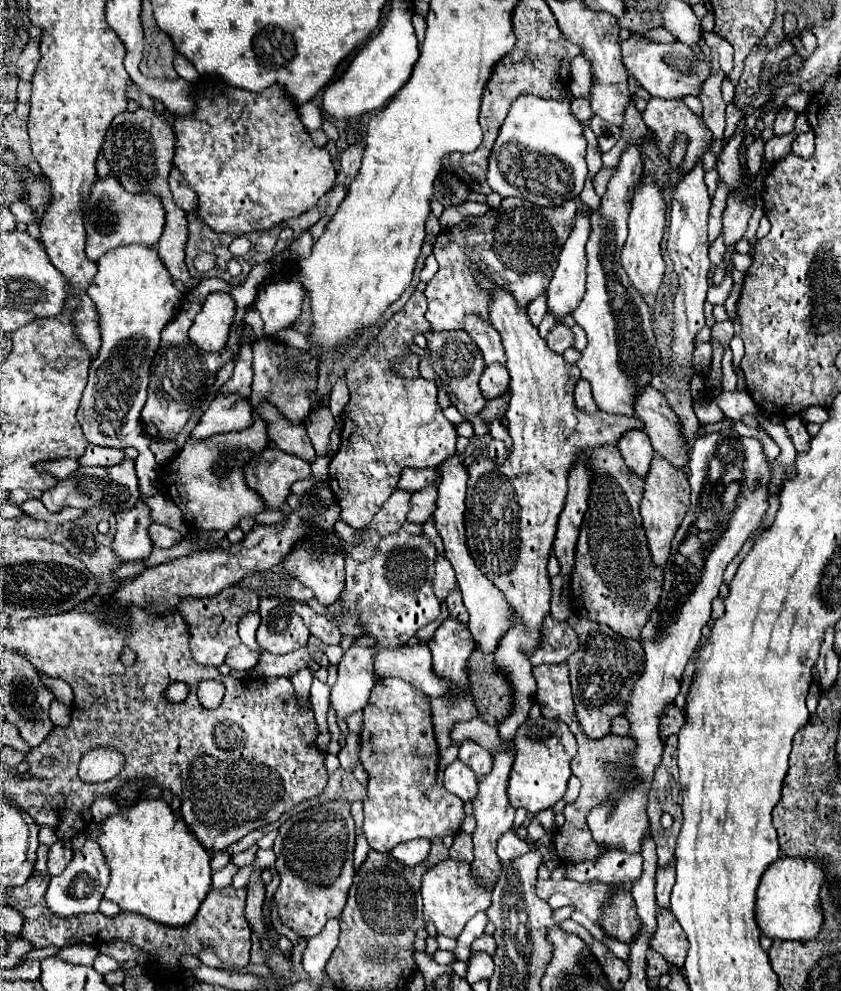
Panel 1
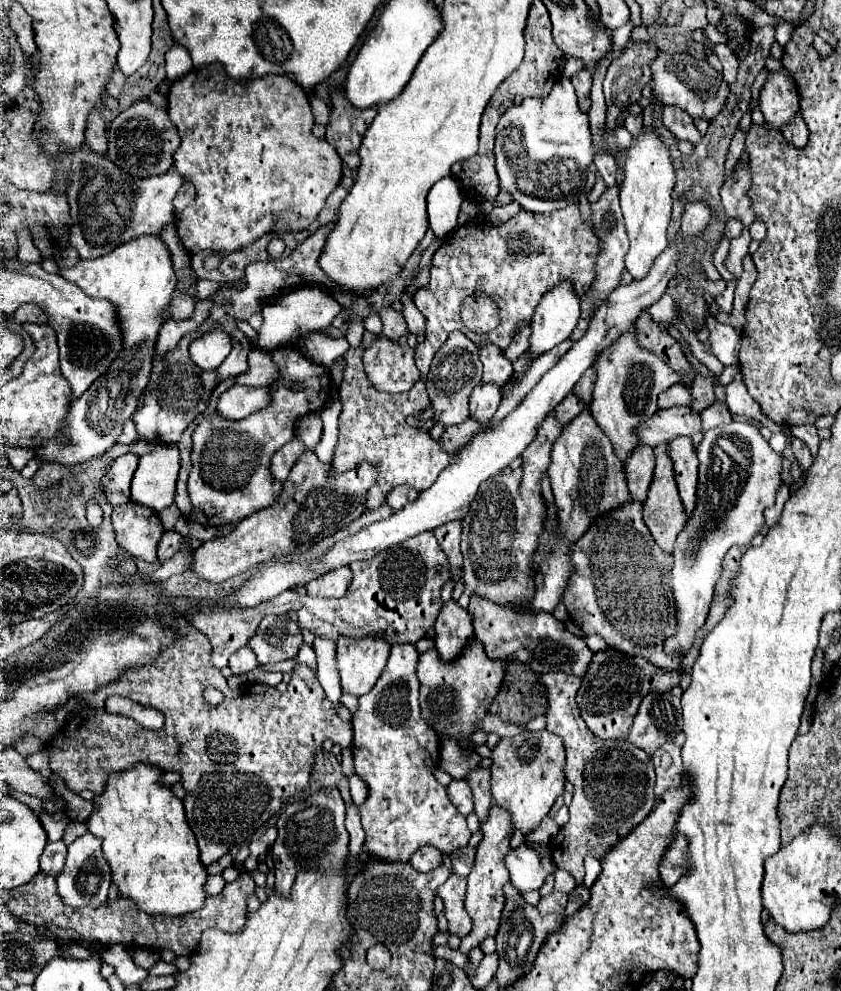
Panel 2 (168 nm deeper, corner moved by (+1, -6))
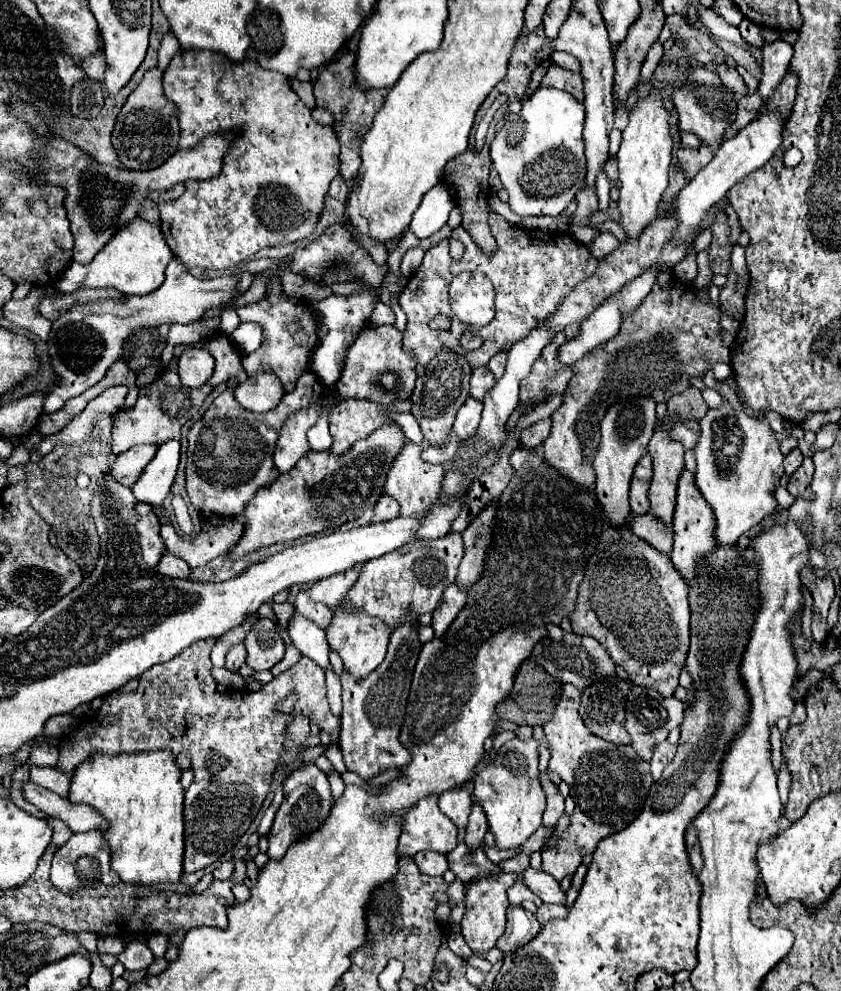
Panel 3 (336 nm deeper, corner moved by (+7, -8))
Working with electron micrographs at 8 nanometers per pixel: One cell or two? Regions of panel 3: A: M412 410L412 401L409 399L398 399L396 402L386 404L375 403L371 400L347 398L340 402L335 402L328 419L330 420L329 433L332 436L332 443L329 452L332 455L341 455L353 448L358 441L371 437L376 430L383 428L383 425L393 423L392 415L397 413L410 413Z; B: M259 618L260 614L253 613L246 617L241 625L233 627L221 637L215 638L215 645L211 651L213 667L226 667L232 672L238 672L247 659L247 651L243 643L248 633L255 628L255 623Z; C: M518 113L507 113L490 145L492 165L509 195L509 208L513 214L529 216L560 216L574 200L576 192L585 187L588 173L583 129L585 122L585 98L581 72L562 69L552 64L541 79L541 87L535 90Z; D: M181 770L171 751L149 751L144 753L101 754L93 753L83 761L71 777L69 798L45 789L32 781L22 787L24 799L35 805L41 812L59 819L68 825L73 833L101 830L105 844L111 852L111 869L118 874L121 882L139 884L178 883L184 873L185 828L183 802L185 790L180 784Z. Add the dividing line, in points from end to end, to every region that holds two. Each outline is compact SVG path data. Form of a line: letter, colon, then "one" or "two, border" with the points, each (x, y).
A: one
B: two, border (242, 644), (236, 644), (225, 655), (225, 666)
C: two, border (541, 86), (548, 85), (567, 90), (582, 103)
D: two, border (68, 799), (75, 803), (87, 804), (93, 809), (106, 822), (102, 831)

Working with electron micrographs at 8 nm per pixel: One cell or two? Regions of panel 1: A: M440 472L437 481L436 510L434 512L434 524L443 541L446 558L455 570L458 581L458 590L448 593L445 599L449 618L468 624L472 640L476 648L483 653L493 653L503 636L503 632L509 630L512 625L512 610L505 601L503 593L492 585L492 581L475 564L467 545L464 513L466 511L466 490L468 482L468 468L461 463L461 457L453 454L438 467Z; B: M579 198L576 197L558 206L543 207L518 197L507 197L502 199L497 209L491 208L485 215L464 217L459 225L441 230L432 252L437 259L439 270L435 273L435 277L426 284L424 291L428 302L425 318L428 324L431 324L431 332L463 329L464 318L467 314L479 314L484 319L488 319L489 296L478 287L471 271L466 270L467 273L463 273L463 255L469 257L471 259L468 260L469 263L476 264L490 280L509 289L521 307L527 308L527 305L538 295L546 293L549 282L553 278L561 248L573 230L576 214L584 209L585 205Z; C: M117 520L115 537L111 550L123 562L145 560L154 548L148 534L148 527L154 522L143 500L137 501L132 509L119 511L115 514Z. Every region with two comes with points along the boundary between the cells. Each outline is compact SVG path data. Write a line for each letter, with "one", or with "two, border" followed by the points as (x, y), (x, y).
A: two, border (459, 589), (463, 606), (466, 609), (468, 623)
B: one
C: one

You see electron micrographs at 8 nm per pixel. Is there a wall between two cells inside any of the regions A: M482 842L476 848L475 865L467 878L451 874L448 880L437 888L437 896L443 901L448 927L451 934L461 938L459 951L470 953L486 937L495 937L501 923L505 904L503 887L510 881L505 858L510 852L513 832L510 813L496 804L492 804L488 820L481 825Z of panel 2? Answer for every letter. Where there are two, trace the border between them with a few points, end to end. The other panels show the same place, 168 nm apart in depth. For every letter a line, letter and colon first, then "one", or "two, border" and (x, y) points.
A: two, border (467, 878), (464, 907), (471, 921), (471, 929), (461, 938)

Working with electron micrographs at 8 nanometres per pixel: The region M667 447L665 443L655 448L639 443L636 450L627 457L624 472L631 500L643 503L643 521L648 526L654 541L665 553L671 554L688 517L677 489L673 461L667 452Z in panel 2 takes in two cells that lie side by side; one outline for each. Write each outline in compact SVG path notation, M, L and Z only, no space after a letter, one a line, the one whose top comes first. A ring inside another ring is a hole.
M639 443L624 464L625 479L631 500L646 502L655 469L653 448Z
M661 443L653 448L655 455L655 469L653 479L650 482L646 502L643 503L643 521L648 526L650 533L659 547L665 553L671 554L676 539L680 532L685 528L688 517L684 512L680 494L677 489L672 458L667 452L668 445Z

